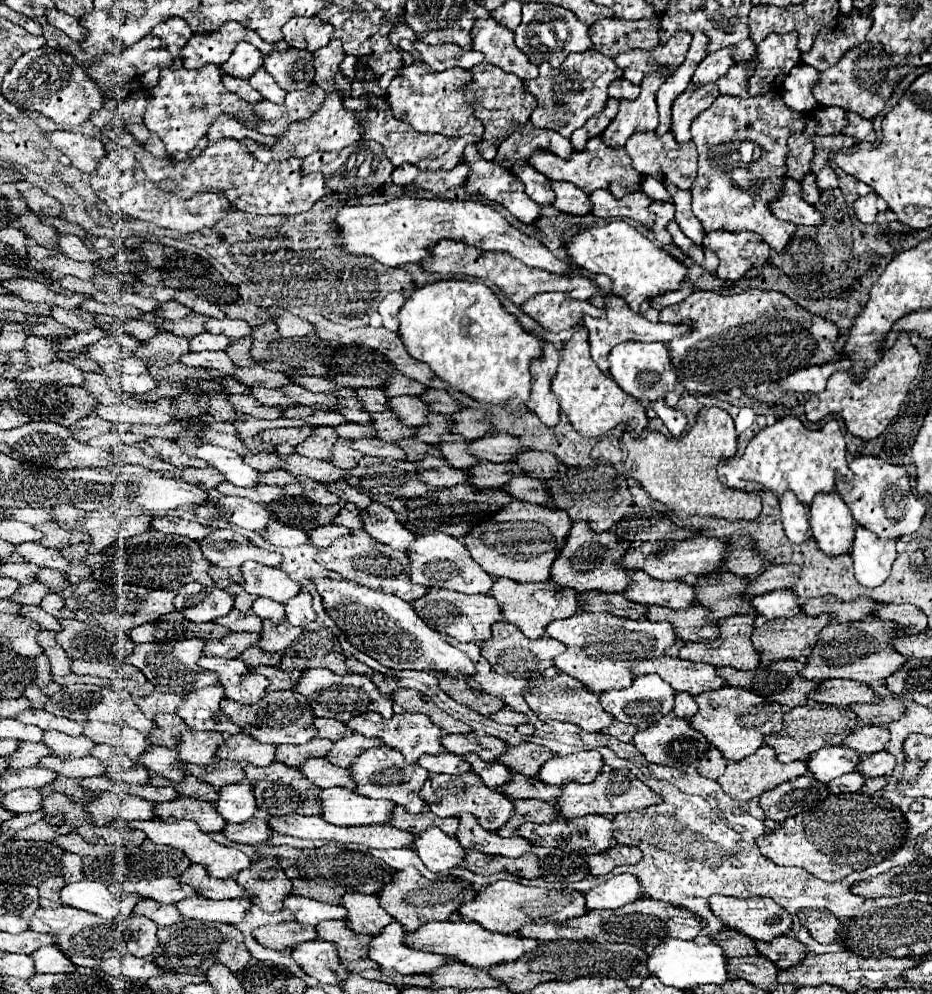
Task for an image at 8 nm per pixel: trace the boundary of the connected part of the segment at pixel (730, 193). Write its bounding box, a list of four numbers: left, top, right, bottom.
[690,92,804,252]

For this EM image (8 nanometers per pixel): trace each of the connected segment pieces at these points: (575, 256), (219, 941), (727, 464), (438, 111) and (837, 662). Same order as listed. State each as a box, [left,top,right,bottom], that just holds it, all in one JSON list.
[[566,220,688,312],[152,920,250,974],[718,416,846,504],[388,62,482,136],[800,618,906,684]]

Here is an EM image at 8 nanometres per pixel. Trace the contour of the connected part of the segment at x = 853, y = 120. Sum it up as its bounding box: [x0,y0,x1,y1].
[844,112,876,142]

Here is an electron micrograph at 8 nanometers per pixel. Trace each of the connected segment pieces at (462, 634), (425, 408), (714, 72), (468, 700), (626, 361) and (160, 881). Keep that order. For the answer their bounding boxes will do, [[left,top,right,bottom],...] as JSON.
[[414,588,504,644],[388,396,430,426],[692,46,736,84],[440,676,504,716],[608,342,678,402],[110,878,196,904]]

